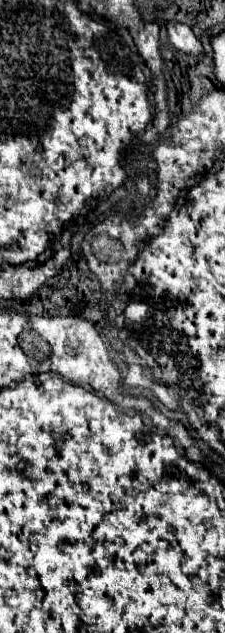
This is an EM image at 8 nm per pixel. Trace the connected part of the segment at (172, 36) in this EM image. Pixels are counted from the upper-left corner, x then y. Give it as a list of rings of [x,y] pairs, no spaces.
[[[169,20],[165,26],[167,26],[169,40],[171,40],[171,44],[173,44],[177,50],[181,50],[181,52],[185,52],[185,54],[195,54],[195,56],[201,56],[201,54],[203,54],[201,42],[197,40],[197,36],[193,34],[193,30],[191,30],[187,24]]]

